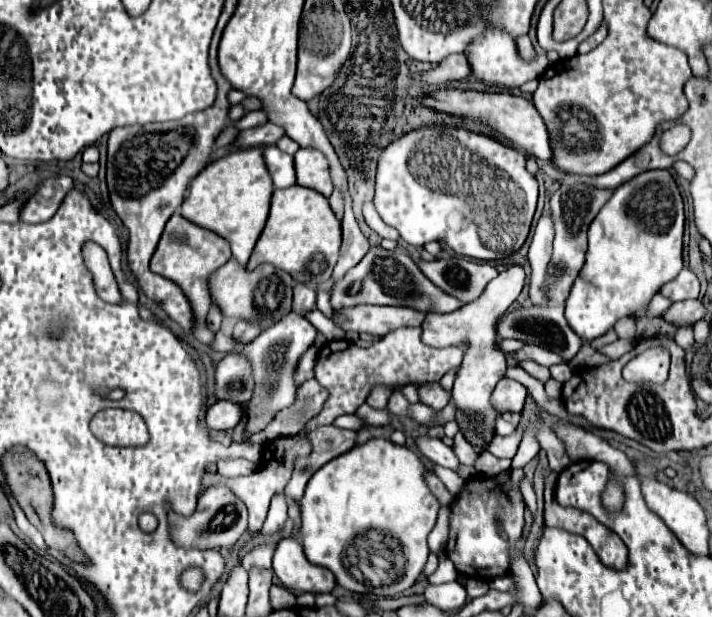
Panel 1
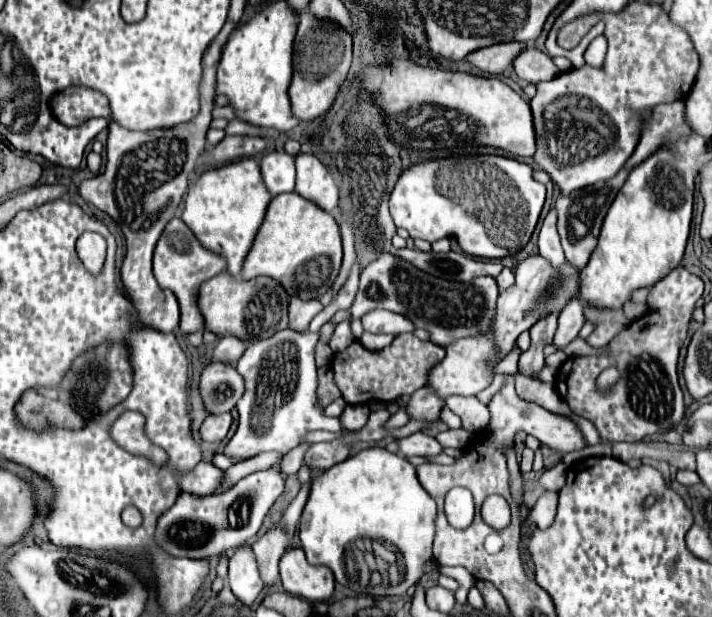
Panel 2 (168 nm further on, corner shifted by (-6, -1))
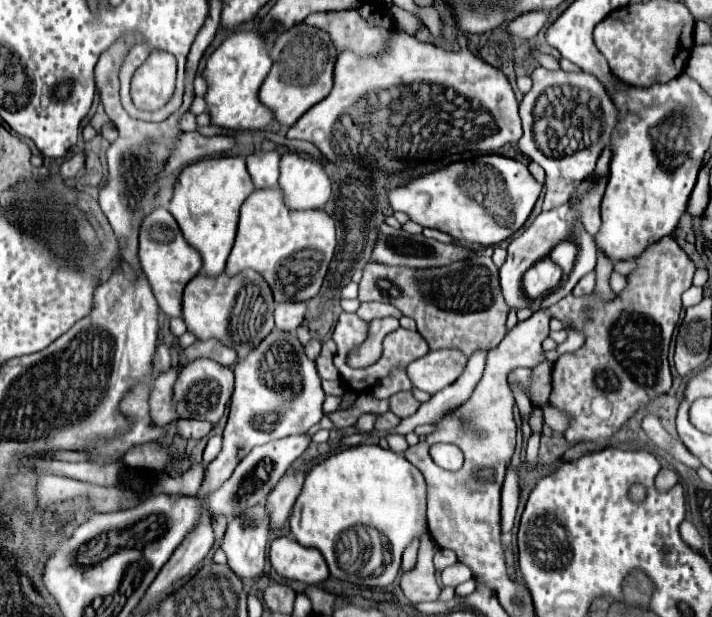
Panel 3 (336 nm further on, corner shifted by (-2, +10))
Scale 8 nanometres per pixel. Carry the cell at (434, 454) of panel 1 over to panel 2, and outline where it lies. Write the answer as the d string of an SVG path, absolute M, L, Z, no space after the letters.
M412 433L404 439L398 439L398 449L404 457L412 457L412 455L436 455L436 453L442 453L442 445L426 435L426 433Z

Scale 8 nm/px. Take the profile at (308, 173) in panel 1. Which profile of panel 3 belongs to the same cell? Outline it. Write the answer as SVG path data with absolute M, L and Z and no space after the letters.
M286 152L282 156L280 188L292 210L322 208L330 198L330 178L326 170L302 152Z

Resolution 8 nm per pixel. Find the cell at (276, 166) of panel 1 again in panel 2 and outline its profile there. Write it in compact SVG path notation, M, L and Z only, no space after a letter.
M266 153L260 159L260 173L264 179L266 189L270 191L270 195L280 195L280 193L288 193L294 191L294 157L288 153Z

